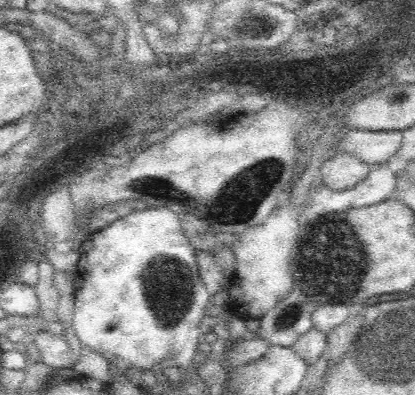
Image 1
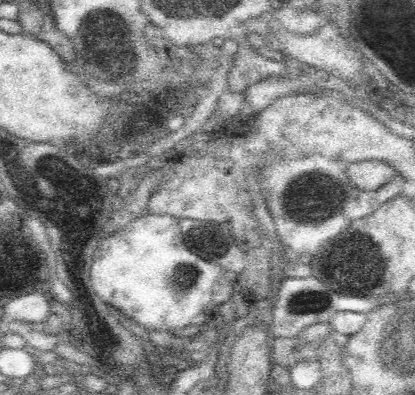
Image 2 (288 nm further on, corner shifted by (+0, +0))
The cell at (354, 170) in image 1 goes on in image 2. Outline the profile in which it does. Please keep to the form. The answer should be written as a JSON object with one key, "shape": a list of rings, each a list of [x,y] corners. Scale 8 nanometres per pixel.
{"shape":[[[362,160],[362,162],[348,164],[346,172],[354,188],[360,188],[364,192],[376,192],[378,188],[386,186],[386,182],[394,178],[398,170],[394,170],[390,164],[380,160]]]}

